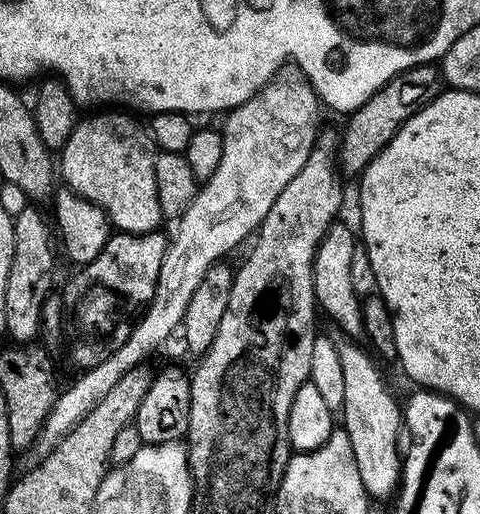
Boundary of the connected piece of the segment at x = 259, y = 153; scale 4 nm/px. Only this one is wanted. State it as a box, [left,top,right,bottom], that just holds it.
[28,64,324,460]

